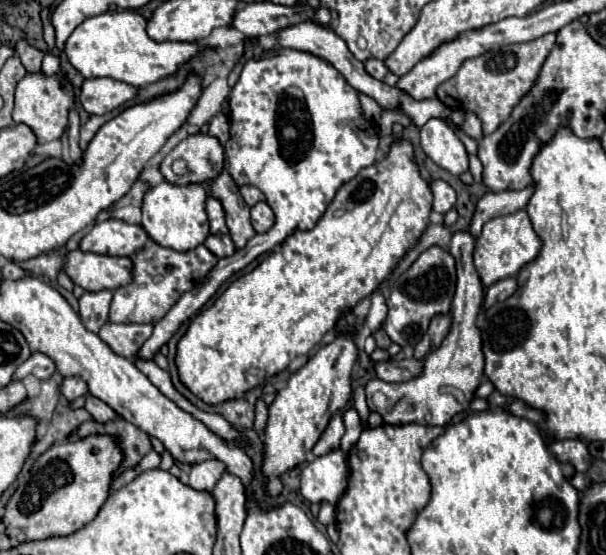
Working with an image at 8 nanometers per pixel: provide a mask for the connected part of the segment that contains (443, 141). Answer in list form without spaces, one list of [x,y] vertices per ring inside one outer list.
[[[431,119],[431,123],[421,127],[421,147],[439,167],[451,175],[459,177],[469,171],[469,155],[465,145],[441,119]]]

